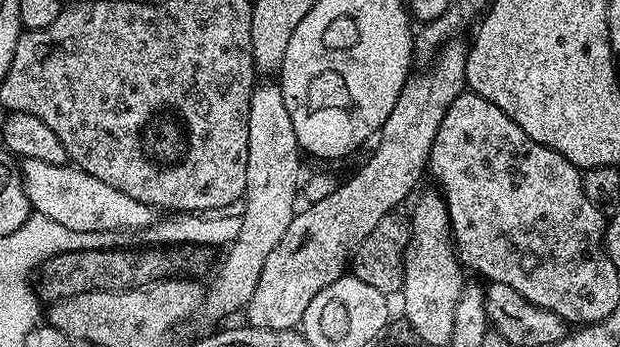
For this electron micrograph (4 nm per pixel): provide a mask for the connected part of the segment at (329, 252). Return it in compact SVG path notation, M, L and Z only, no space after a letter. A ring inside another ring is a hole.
M459 38L447 41L420 76L415 74L408 79L393 110L389 110L389 118L385 118L377 133L379 145L375 153L344 184L342 181L335 187L329 198L310 201L303 206L307 208L296 211L289 230L281 234L281 242L273 246L269 258L265 258L265 266L261 266L257 290L253 290L253 298L249 298L245 309L250 327L298 329L305 310L309 310L309 302L348 271L355 249L365 242L369 230L384 216L394 213L411 191L416 191L415 183L425 176L431 162L437 126L441 126L445 110L453 106L453 98L467 88L468 45L461 41Z

